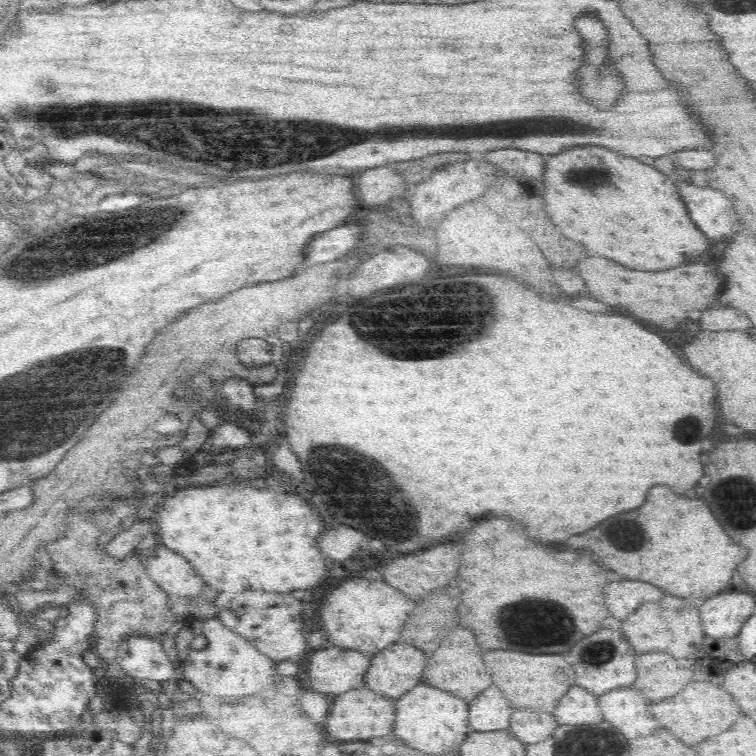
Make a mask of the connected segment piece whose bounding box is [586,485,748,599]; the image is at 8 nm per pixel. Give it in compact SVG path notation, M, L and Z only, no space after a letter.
M658 485L648 494L648 502L640 510L636 509L616 515L614 518L603 521L601 524L586 534L588 546L592 552L596 552L610 570L618 573L624 578L650 582L662 590L666 590L672 596L696 596L696 598L709 598L712 594L726 591L730 586L730 574L737 570L736 566L748 556L746 548L740 548L732 544L732 540L726 536L718 520L714 518L712 510L700 502L690 500L686 496L678 496L669 486Z

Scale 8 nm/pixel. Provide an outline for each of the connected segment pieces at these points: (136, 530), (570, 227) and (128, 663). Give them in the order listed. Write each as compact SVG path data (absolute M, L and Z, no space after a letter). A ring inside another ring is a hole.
M136 518L134 525L129 530L120 530L114 533L113 539L107 545L108 554L114 558L124 558L124 556L136 551L136 546L156 527L154 518L140 519L142 518Z
M599 146L570 147L558 154L542 155L544 157L544 175L542 182L545 184L543 197L546 202L546 212L552 222L562 230L564 236L584 244L598 256L612 258L626 268L634 270L668 270L686 262L696 260L706 248L708 238L698 230L698 226L690 220L684 202L680 200L676 188L668 180L668 176L656 170L652 165L645 165L637 158L626 157L619 152ZM580 176L604 176L604 186L588 186L590 182L572 182L580 180Z
M130 635L122 640L114 658L121 669L134 679L154 681L156 684L171 678L186 680L183 673L176 671L176 666L168 659L163 648L162 641Z

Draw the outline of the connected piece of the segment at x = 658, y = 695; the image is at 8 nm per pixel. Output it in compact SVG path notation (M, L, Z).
M662 651L638 654L634 663L637 668L634 685L650 702L678 694L692 682L695 672L688 658L677 659Z

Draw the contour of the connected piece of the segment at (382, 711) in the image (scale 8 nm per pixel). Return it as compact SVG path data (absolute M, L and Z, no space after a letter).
M367 686L352 689L331 698L327 714L328 737L342 742L366 742L390 739L395 726L395 699L370 690Z

